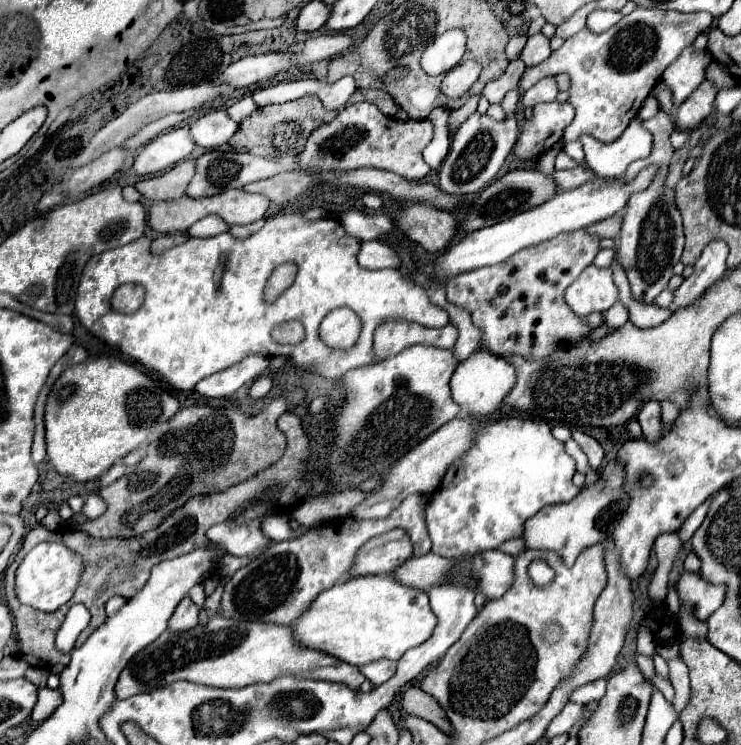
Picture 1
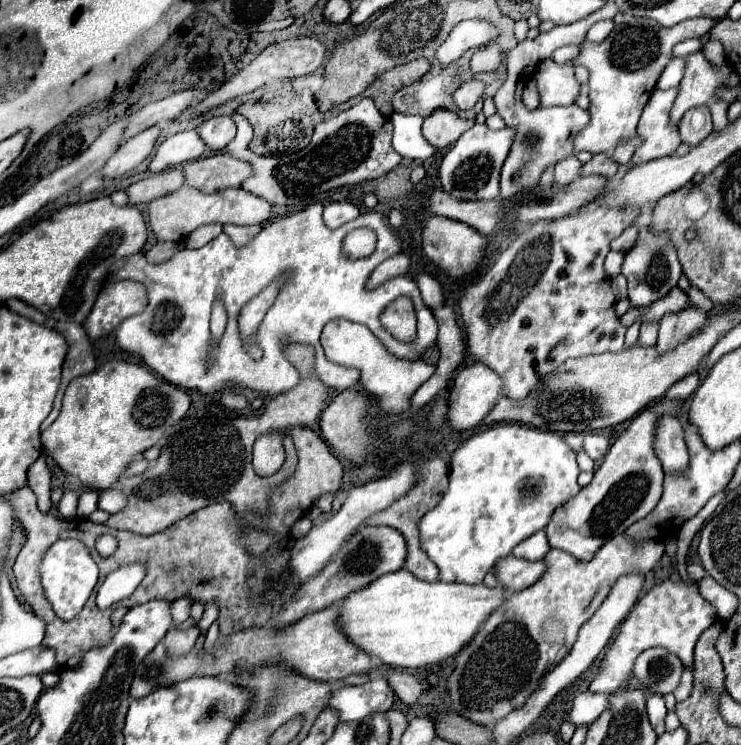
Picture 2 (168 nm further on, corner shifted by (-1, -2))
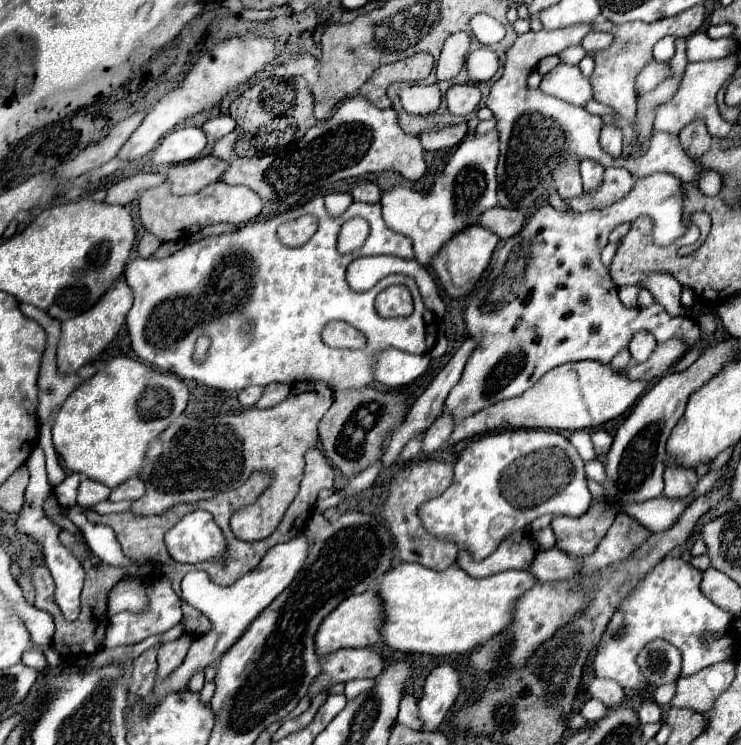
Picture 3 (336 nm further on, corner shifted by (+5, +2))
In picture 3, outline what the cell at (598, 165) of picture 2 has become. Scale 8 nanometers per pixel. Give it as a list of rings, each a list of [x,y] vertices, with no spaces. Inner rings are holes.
[[[604,125],[602,133],[600,133],[600,147],[612,155],[614,159],[620,157],[622,153],[622,131],[612,127],[612,125]]]

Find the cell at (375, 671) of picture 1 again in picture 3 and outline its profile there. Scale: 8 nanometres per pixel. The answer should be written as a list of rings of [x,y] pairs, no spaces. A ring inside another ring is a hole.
[[[408,689],[400,701],[400,713],[398,713],[398,721],[404,723],[410,729],[420,729],[420,721],[418,721],[418,705],[416,705],[416,697],[414,693]]]

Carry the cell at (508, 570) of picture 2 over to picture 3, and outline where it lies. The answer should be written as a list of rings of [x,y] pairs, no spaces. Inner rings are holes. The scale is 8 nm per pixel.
[[[554,547],[548,551],[538,551],[532,563],[528,565],[528,571],[536,577],[536,581],[562,581],[574,577],[578,565],[576,559]]]

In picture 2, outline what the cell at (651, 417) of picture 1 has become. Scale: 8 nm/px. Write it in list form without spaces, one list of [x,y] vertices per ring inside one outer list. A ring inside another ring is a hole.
[[[662,417],[656,431],[656,455],[662,461],[664,473],[684,473],[688,467],[688,447],[684,427],[674,417]]]

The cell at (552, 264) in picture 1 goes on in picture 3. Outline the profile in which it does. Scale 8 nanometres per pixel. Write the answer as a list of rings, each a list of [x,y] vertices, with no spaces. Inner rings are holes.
[[[668,173],[638,177],[628,195],[596,211],[572,213],[572,211],[558,211],[550,205],[536,209],[536,213],[528,217],[520,233],[506,239],[502,247],[496,249],[486,275],[482,275],[474,291],[466,297],[464,323],[468,337],[476,341],[476,349],[472,351],[466,363],[462,379],[450,391],[444,409],[456,411],[456,419],[460,419],[488,405],[494,405],[502,399],[510,399],[524,393],[546,371],[558,365],[570,361],[582,361],[582,359],[610,363],[612,357],[622,347],[628,347],[632,335],[640,329],[650,331],[656,337],[656,341],[664,341],[680,335],[682,339],[688,339],[688,347],[692,347],[700,337],[700,329],[696,321],[686,317],[670,317],[657,303],[643,309],[638,307],[624,309],[624,305],[618,299],[618,293],[612,293],[616,285],[612,283],[608,269],[600,261],[600,251],[606,247],[608,235],[614,227],[628,221],[632,223],[640,215],[648,215],[654,219],[654,241],[658,245],[668,245],[676,241],[686,231],[682,223],[682,181]]]

